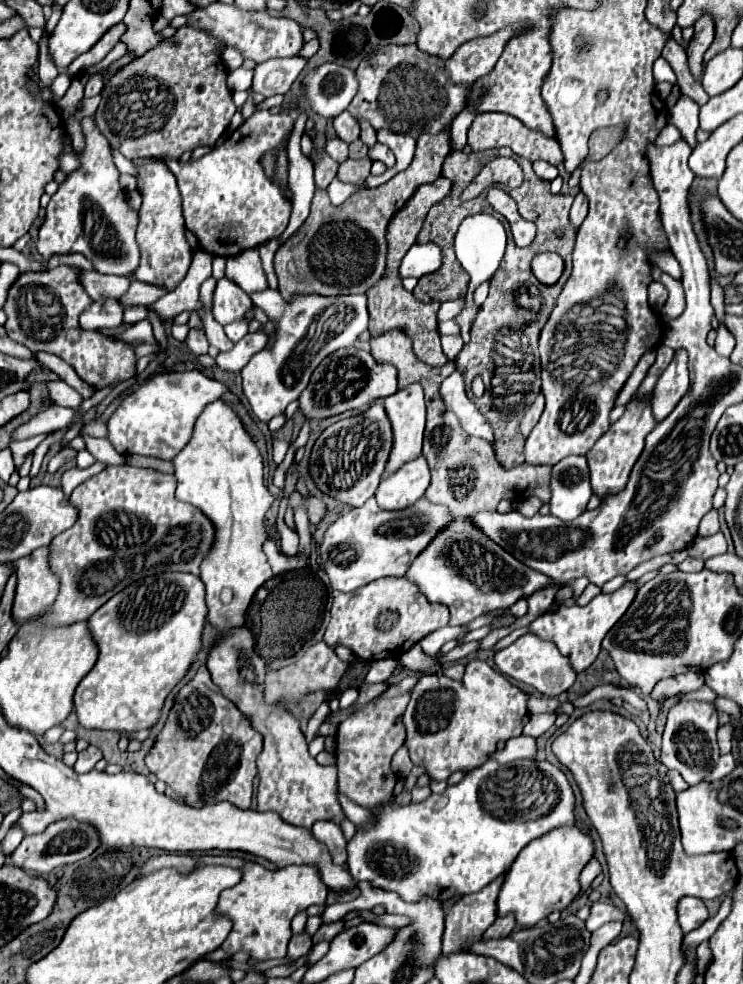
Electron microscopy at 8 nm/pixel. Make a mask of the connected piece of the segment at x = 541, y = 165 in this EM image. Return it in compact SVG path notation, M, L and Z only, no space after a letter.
M544 160L534 162L534 172L536 172L536 176L538 176L538 178L542 178L542 180L554 180L554 178L558 176L556 166L552 166L552 164L544 162Z

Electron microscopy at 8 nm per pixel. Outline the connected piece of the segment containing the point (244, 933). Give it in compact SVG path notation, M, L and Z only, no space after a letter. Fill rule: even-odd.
M246 862L242 868L242 882L220 894L218 912L232 918L234 926L222 948L228 954L238 950L248 952L254 960L284 958L292 930L290 922L296 912L312 904L326 902L326 886L314 866L286 866L282 870L266 870L256 862Z

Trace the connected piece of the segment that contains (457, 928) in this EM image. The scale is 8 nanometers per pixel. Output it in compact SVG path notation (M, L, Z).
M504 878L492 882L492 886L484 886L484 890L476 892L476 894L468 894L462 896L448 912L444 918L444 936L442 936L442 954L450 954L450 952L464 952L466 942L476 940L478 936L482 936L486 932L486 928L496 920L496 898L500 892L500 882L504 882Z

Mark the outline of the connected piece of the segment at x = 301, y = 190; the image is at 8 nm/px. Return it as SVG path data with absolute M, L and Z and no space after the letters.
M302 112L296 118L292 136L288 140L288 182L290 188L294 192L294 200L292 200L292 216L286 230L278 238L278 244L282 245L288 238L299 230L304 224L304 220L308 218L310 212L310 202L314 196L314 164L310 158L306 158L300 150L300 134L304 130L308 114Z

